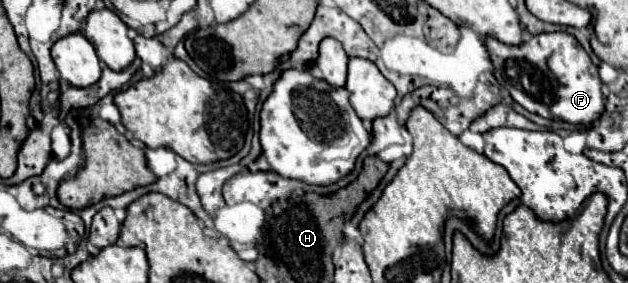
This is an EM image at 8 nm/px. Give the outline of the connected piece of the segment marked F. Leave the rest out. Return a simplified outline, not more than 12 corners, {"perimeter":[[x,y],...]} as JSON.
{"perimeter":[[568,33],[486,39],[526,111],[594,125],[602,79]]}

